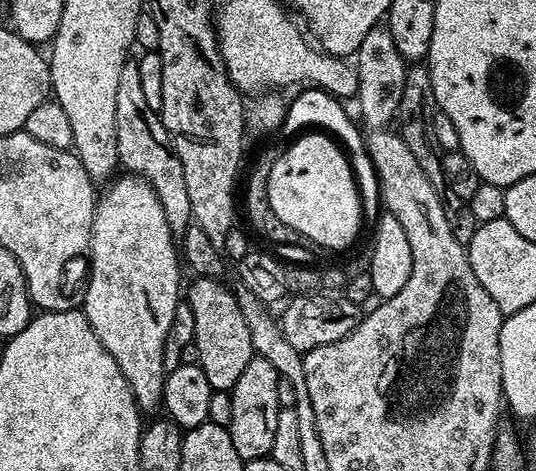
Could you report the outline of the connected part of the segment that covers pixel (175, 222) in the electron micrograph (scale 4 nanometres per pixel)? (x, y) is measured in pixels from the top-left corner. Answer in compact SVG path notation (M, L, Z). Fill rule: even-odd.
M135 60L125 61L122 76L118 79L116 122L118 123L118 155L120 165L129 174L148 181L166 211L166 223L173 234L183 234L193 224L189 192L186 191L185 172L179 157L172 149L171 139L159 112L146 103L146 94L142 92L142 79L138 75L138 64Z

